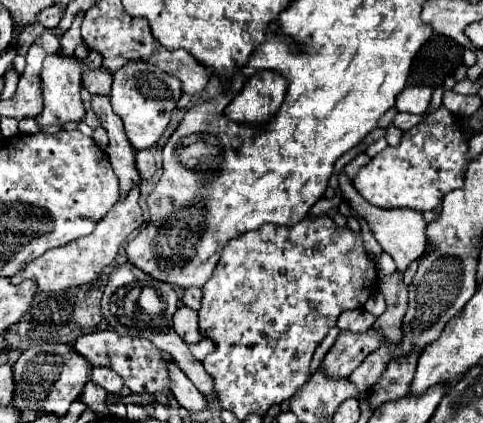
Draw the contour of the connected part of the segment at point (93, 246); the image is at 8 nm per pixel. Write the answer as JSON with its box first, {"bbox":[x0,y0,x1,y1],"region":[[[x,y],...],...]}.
{"bbox":[23,188,143,292],"region":[[[131,188],[131,192],[117,200],[111,212],[103,220],[99,220],[95,232],[89,236],[83,236],[79,240],[73,240],[71,244],[59,246],[55,250],[47,250],[43,256],[39,256],[35,262],[29,262],[23,268],[25,278],[37,280],[39,292],[57,292],[57,290],[67,290],[69,286],[81,286],[101,274],[105,266],[109,266],[121,248],[121,244],[143,224],[143,210],[139,206],[139,188]]]}

